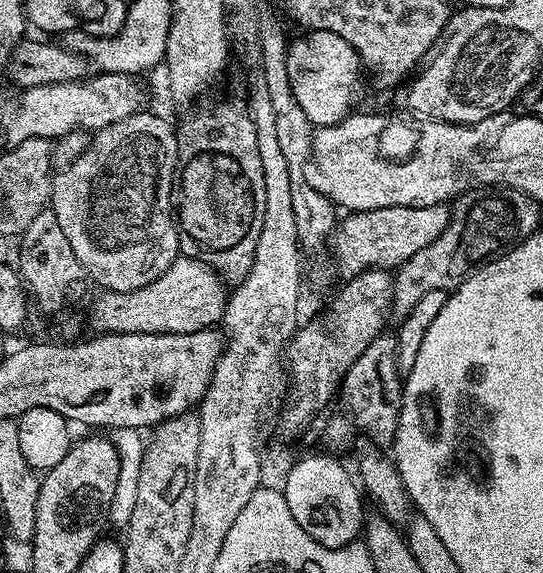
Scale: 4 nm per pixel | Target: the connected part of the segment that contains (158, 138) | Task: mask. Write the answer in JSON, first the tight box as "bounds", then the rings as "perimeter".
{"bounds":[50,109,181,293],"perimeter":[[[141,109],[135,115],[126,117],[122,121],[114,121],[114,125],[106,125],[101,131],[95,132],[94,142],[74,161],[74,165],[57,170],[52,176],[52,198],[50,209],[54,217],[58,217],[58,225],[62,225],[62,233],[66,233],[66,241],[70,241],[70,249],[74,249],[74,257],[78,257],[80,264],[88,271],[88,278],[96,283],[104,291],[117,291],[118,293],[130,293],[134,289],[142,289],[150,285],[181,254],[180,232],[176,229],[173,212],[168,212],[168,202],[174,199],[174,184],[178,179],[178,141],[176,140],[177,128],[171,127],[160,115],[151,115],[147,109]]]}

